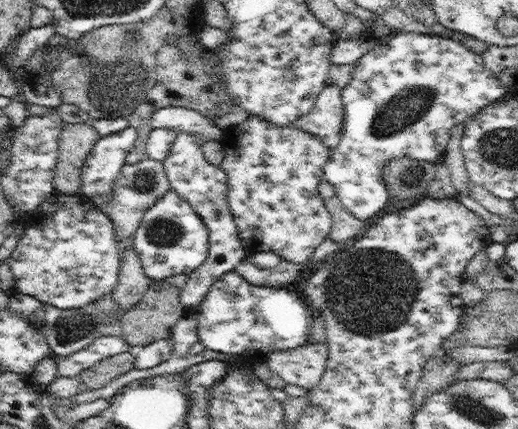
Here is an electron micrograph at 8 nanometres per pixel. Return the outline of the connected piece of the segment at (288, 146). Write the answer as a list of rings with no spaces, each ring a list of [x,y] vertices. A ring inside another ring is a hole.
[[[250,116],[244,122],[227,128],[221,141],[228,149],[220,165],[228,176],[228,203],[247,254],[272,252],[283,260],[309,266],[315,250],[329,238],[333,226],[333,219],[318,190],[330,149],[318,136],[312,136],[294,124],[276,126],[266,119]]]

